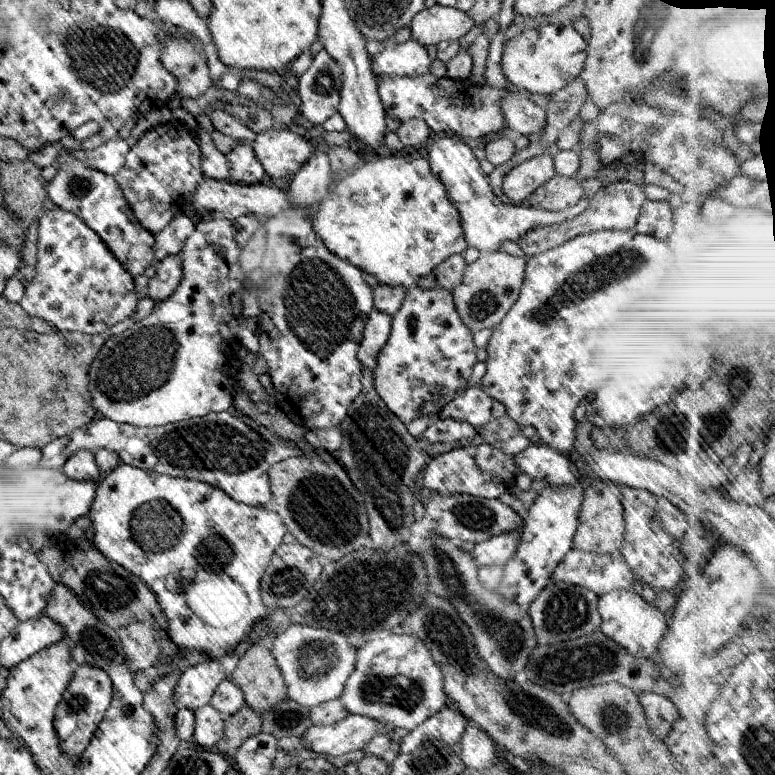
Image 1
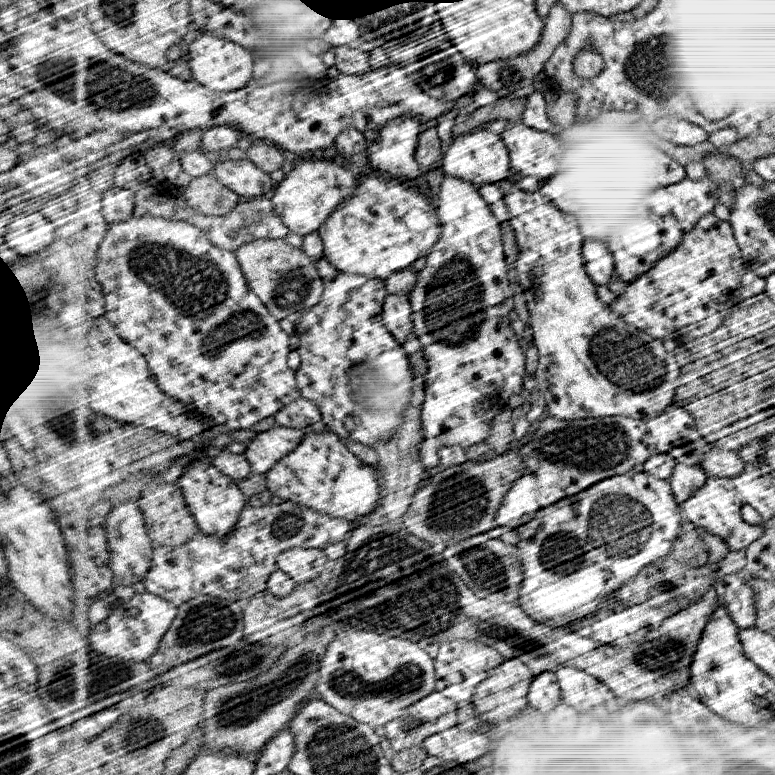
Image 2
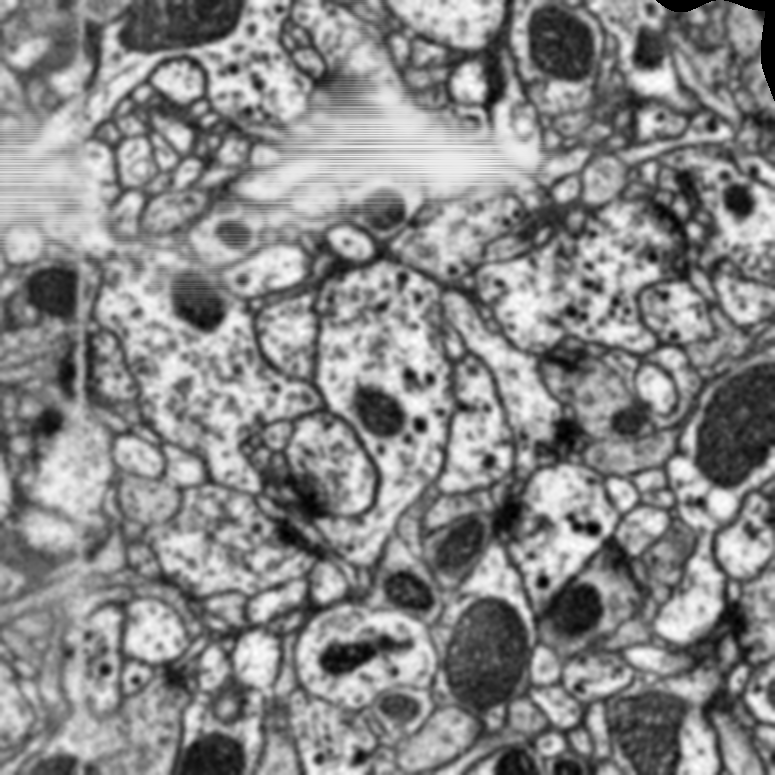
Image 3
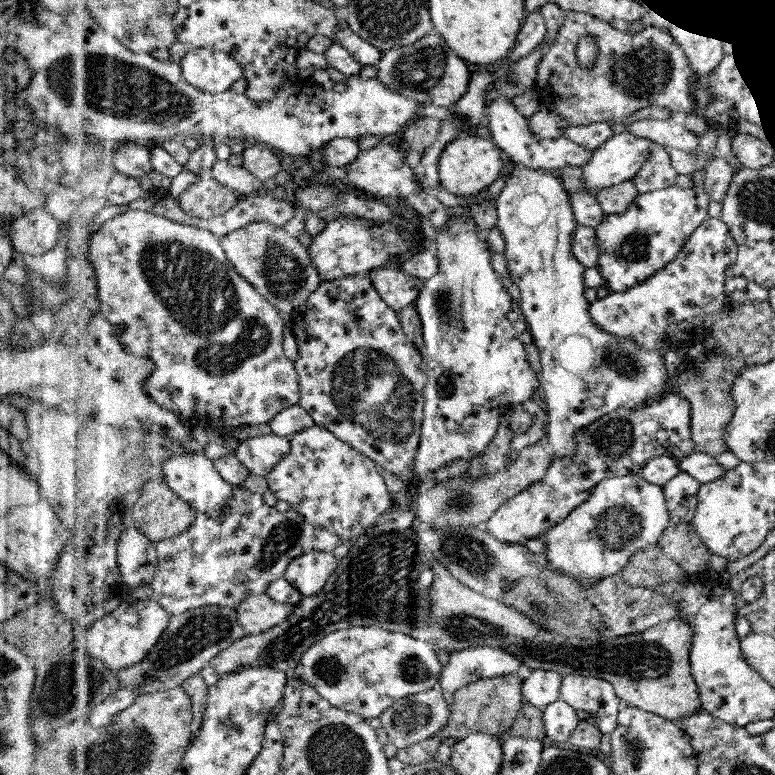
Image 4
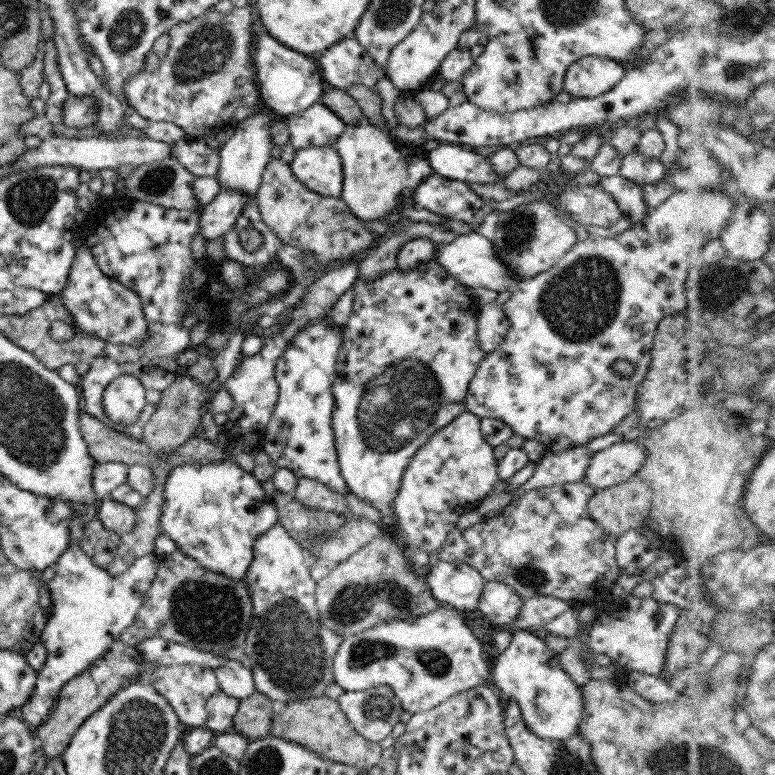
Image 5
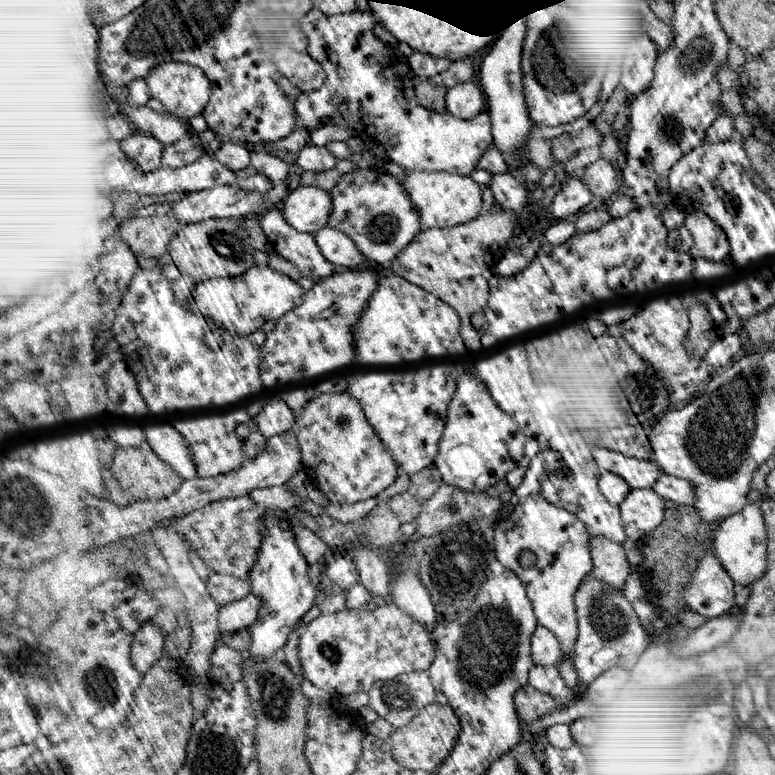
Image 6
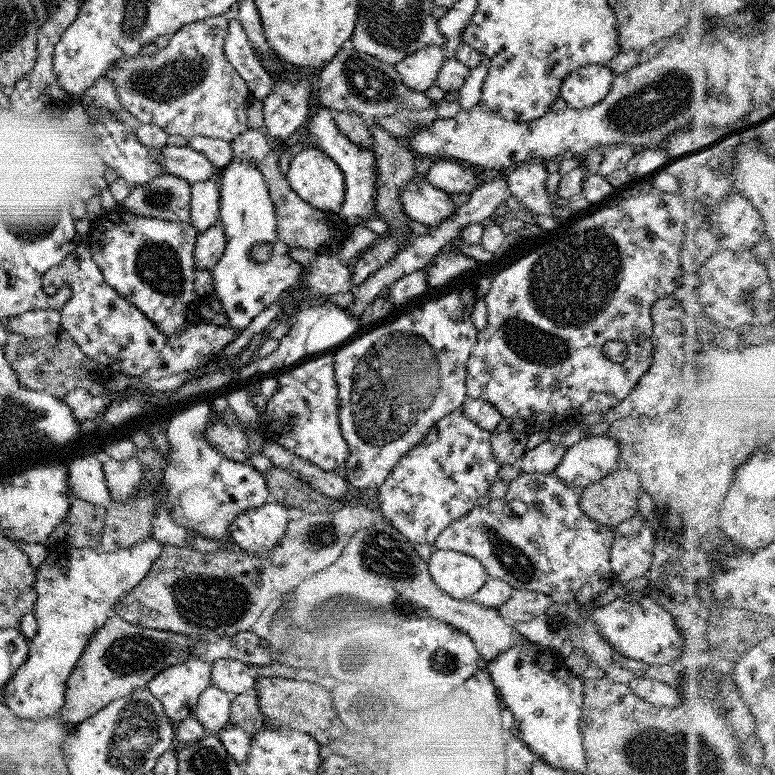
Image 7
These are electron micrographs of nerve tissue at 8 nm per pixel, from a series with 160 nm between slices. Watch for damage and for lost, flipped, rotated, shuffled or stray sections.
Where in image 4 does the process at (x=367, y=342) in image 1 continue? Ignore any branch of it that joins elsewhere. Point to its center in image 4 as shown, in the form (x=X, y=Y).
(x=398, y=289)

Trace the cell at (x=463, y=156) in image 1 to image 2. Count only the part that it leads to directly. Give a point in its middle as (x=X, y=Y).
(x=308, y=196)

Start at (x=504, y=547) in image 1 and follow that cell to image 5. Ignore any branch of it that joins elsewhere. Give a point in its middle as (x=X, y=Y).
(x=452, y=585)

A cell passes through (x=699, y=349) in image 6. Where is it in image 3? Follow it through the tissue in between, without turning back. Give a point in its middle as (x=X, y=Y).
(x=732, y=342)

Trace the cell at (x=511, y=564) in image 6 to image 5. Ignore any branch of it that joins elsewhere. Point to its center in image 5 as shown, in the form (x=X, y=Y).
(x=212, y=511)

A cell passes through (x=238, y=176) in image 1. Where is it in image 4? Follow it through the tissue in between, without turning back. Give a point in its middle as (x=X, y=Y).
(x=510, y=131)

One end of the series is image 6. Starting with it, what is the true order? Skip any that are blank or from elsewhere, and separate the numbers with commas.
6, 3, 5, 7, 4, 2, 1

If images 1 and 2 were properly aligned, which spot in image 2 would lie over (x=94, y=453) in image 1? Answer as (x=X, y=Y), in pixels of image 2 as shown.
(x=680, y=453)

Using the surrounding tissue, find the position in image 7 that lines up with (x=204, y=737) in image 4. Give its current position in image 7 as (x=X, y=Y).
(x=569, y=734)

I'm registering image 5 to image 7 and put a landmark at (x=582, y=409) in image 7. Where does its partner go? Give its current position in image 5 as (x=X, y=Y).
(x=588, y=422)

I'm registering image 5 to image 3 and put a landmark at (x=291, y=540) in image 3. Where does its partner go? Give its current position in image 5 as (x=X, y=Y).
(x=483, y=540)

